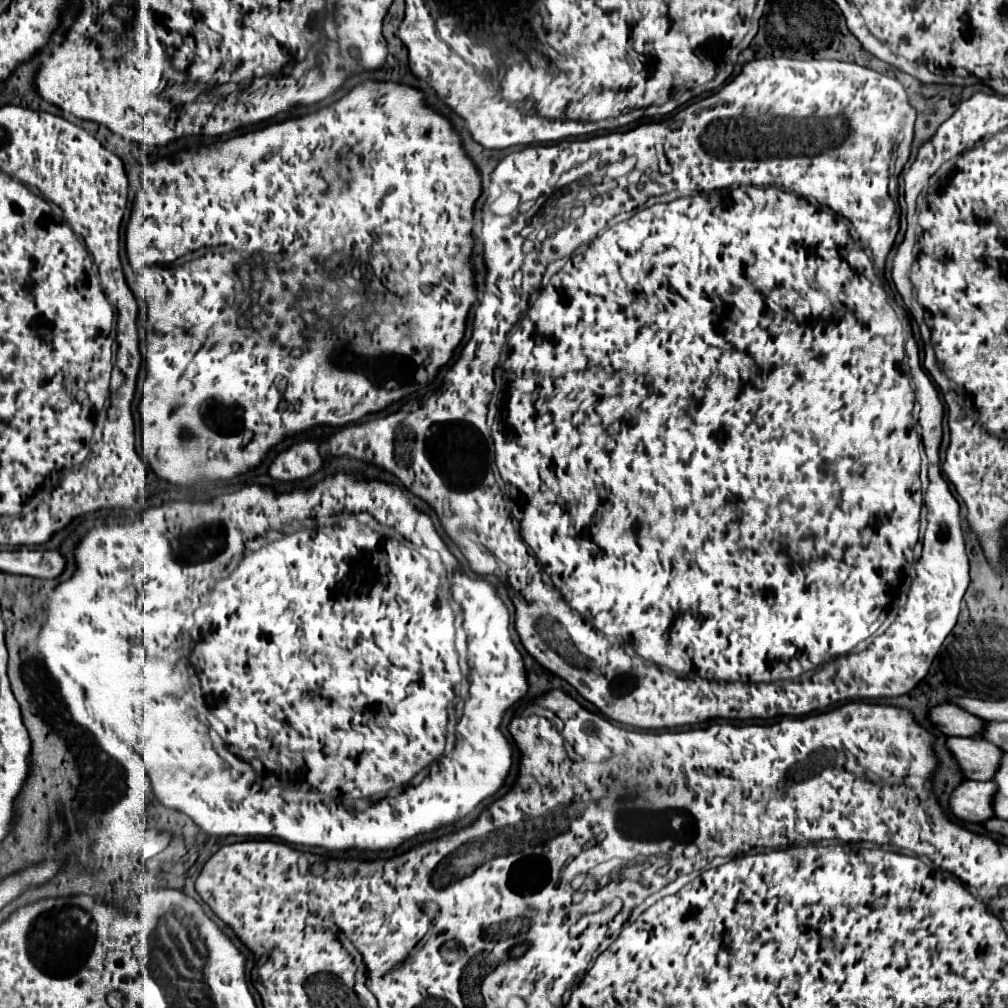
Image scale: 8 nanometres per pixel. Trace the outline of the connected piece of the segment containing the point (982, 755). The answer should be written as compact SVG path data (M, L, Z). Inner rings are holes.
M947 737L945 745L961 773L975 781L991 781L1003 755L999 747L989 741L979 741L979 737Z

